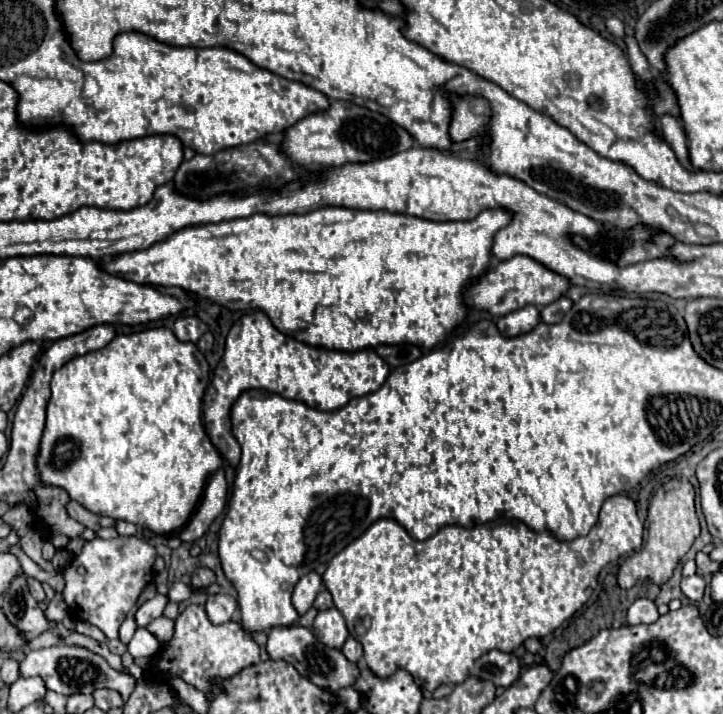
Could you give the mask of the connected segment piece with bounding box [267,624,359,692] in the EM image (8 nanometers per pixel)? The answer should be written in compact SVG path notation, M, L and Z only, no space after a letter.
M275 626L269 630L267 634L267 654L271 660L285 660L291 666L295 666L295 670L309 678L315 686L319 688L327 688L329 692L335 692L339 688L351 686L355 680L355 672L359 672L357 664L351 664L341 650L335 648L327 648L325 644L321 644L313 632L309 628L303 626Z

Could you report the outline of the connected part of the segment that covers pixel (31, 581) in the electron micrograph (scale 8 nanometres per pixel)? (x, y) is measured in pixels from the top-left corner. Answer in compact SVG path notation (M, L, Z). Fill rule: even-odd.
M21 574L21 576L27 580L29 592L35 596L35 600L41 600L41 598L45 598L45 590L43 590L43 586L41 586L41 582L39 582L39 580L35 580L35 578L27 576L27 574Z

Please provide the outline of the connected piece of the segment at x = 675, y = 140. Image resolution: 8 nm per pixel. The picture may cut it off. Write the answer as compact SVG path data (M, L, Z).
M663 114L663 116L659 116L659 128L661 128L661 134L673 146L675 154L679 156L679 162L687 170L695 170L691 166L691 162L689 162L689 156L687 156L687 138L685 138L685 132L681 128L681 122L675 116L671 116L671 114Z

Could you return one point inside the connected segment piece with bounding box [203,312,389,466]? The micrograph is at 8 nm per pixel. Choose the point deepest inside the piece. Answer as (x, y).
(257, 355)

